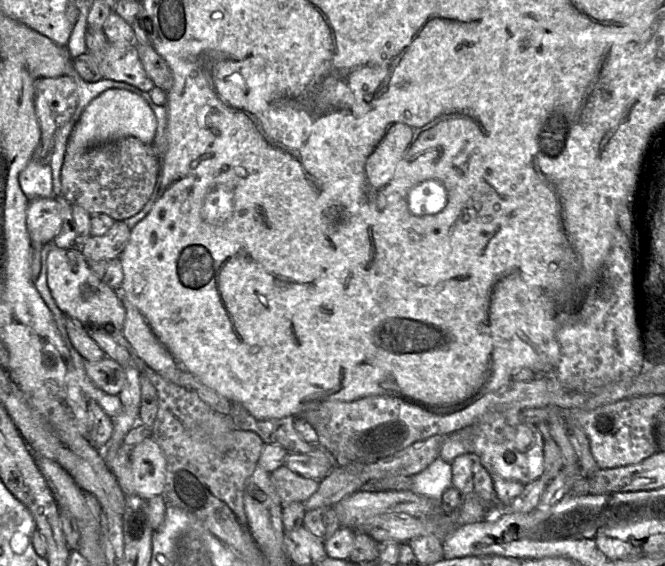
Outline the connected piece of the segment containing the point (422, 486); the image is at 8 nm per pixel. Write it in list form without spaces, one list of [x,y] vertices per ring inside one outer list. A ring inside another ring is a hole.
[[[437,458],[425,470],[412,477],[412,491],[440,503],[444,492],[452,486],[450,465]]]

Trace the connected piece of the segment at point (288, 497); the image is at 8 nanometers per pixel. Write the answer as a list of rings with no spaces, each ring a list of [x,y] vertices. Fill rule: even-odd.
[[[285,466],[271,472],[270,480],[282,506],[293,502],[304,503],[320,486],[320,481],[301,476]]]

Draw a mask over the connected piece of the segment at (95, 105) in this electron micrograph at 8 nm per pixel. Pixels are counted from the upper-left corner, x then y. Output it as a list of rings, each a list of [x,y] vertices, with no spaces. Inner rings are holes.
[[[110,89],[94,98],[82,112],[67,143],[67,150],[83,152],[86,149],[126,137],[135,137],[152,144],[157,129],[157,118],[147,102],[139,95],[124,89]]]

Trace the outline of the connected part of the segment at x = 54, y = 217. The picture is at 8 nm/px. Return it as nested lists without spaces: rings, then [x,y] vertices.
[[[54,197],[36,198],[29,202],[26,217],[31,249],[52,242],[60,230],[59,204]]]

